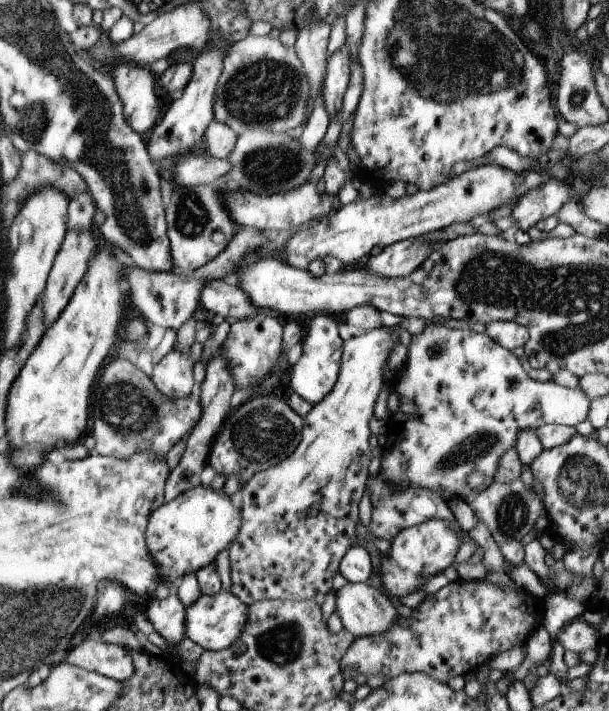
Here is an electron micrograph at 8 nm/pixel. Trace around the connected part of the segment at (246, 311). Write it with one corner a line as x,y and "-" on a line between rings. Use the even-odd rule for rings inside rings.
222,279
205,283
199,302
208,312
214,314
216,320
239,321
260,312
249,294
236,282

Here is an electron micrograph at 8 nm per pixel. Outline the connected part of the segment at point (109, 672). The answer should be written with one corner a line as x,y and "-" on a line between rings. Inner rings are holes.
88,639
68,652
66,662
123,683
134,676
135,666
129,650
121,644

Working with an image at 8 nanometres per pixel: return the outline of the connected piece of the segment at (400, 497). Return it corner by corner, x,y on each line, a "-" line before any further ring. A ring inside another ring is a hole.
380,474
370,480
370,484
368,482
367,480
366,486
368,486
371,504
373,505
370,530
374,536
391,541
400,530
434,519
445,521
455,531
459,530
456,518
450,511
452,506
439,494
420,487
410,487
406,491
400,491
395,485
385,481

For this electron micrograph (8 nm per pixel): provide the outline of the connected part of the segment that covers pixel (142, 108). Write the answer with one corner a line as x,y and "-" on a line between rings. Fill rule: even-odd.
124,61
119,62
113,73
126,122
139,135
149,134
160,114
159,98
154,92
156,76
150,68

